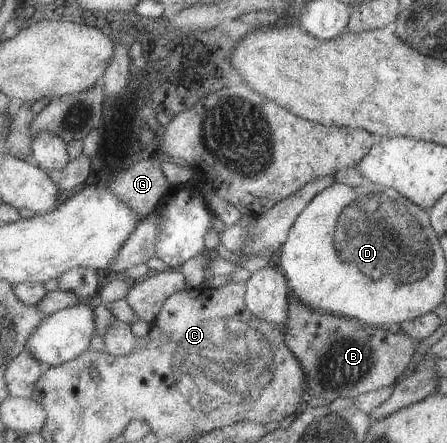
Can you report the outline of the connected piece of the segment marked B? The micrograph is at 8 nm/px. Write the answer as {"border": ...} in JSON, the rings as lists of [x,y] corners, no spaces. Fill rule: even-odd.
{"border":[[[288,294],[284,319],[284,344],[300,365],[305,378],[305,391],[331,402],[335,398],[355,398],[370,390],[390,386],[406,372],[419,340],[406,333],[389,332],[386,328],[361,323],[353,318],[323,313],[302,304]]]}

